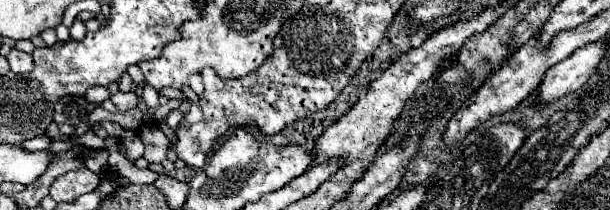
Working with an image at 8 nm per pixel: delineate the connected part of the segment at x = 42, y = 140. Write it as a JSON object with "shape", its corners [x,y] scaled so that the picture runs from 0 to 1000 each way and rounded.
{"shape":[[[72,643],[72,652],[56,652],[56,662],[49,662],[49,671],[39,671],[39,681],[33,681],[30,700],[33,700],[33,710],[43,710],[43,719],[69,719],[69,710],[79,710],[82,681],[85,681],[85,662]]]}

